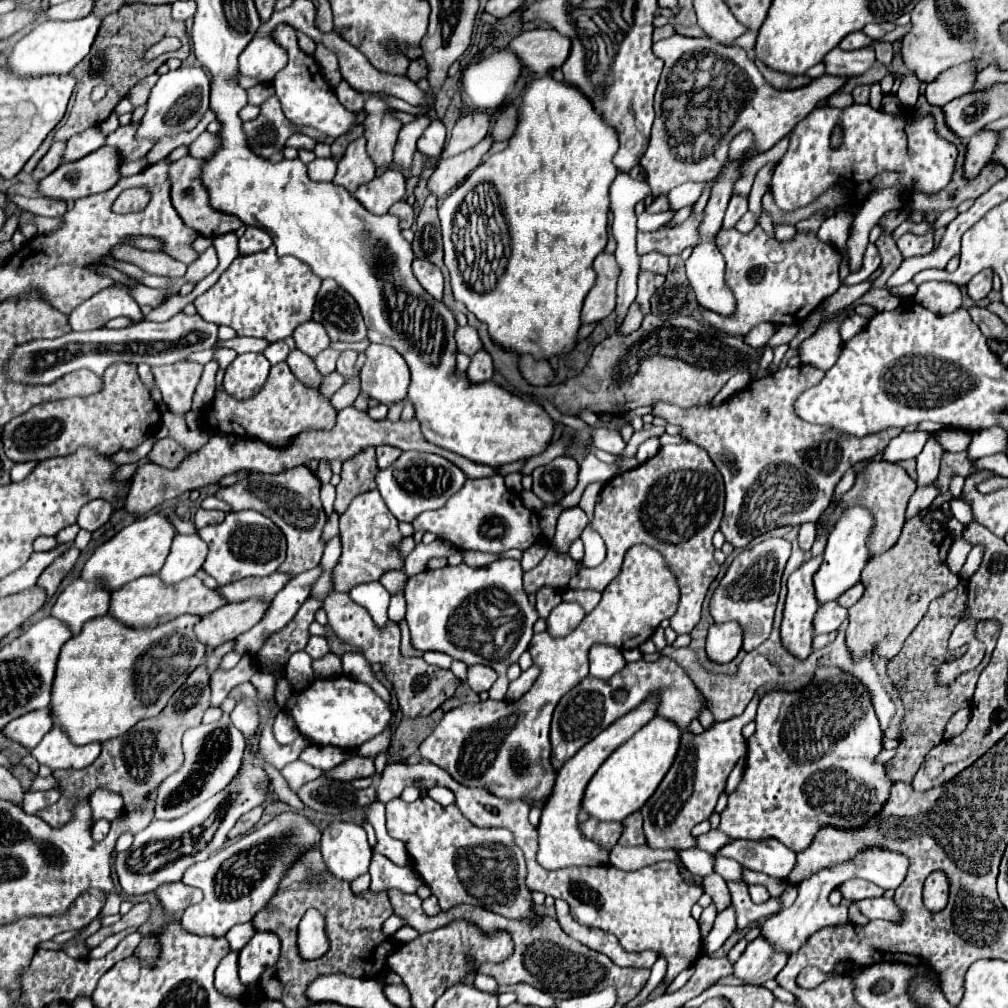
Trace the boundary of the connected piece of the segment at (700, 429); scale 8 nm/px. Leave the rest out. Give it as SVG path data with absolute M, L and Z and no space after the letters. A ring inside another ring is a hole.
M809 365L785 367L769 377L751 381L745 391L719 407L681 409L669 403L653 405L653 415L681 425L681 435L703 447L723 475L727 497L721 531L733 547L745 547L757 535L781 525L817 521L819 513L829 505L835 485L853 465L853 459L855 463L873 459L887 447L891 437L901 433L901 429L885 429L867 437L851 437L831 427L799 421L795 417L799 393L815 387L823 375L823 371ZM763 409L769 411L767 419L761 419ZM781 463L791 467L769 467Z

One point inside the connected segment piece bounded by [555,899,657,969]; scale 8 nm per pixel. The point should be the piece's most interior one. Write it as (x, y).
(601, 941)

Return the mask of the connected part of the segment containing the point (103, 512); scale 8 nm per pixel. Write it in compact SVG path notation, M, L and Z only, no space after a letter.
M95 499L95 501L89 501L87 505L83 505L83 509L79 511L77 523L79 523L79 527L83 527L87 531L95 531L103 523L107 523L109 517L111 517L111 505L109 505L109 501Z

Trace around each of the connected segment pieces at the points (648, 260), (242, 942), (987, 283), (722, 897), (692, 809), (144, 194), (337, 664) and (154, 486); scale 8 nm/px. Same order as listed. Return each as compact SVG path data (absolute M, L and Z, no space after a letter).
M647 253L641 257L641 269L651 273L667 273L667 257L661 253Z
M249 921L249 923L243 923L243 925L231 927L225 937L229 939L231 949L241 949L241 947L245 947L251 941L251 937L255 935L255 931L257 931L255 925Z
M983 269L981 273L977 273L969 283L967 283L967 293L979 301L983 299L993 287L993 271L991 269Z
M713 873L704 877L703 889L715 901L717 914L724 911L731 904L731 896L727 884L719 874Z
M755 695L743 715L727 721L717 721L699 735L691 731L681 733L679 753L671 769L667 771L667 777L663 777L663 785L659 785L655 797L651 797L651 801L647 801L647 805L643 805L641 809L643 829L647 845L651 849L683 851L695 845L691 829L697 823L709 819L709 815L715 809L719 793L725 789L731 769L735 767L737 759L747 753L747 741L741 731L749 721L755 719L759 701L760 698Z
M146 188L127 189L123 191L117 201L113 203L115 213L131 213L131 211L141 211L149 202L150 193Z
M329 651L313 661L313 673L315 677L335 677L341 673L341 659L333 651Z
M345 407L341 411L337 411L337 421L333 425L333 429L305 429L303 433L297 433L295 437L291 437L291 441L283 447L283 449L275 449L273 445L261 445L261 441L247 441L241 439L237 443L229 443L229 439L223 433L215 433L213 439L209 439L209 443L195 451L189 453L179 467L175 469L167 469L161 467L157 463L143 463L137 467L135 475L133 475L133 483L131 483L131 491L125 499L125 511L131 515L141 515L147 513L149 509L185 493L185 491L193 491L205 485L217 485L225 475L231 475L239 469L251 469L251 471L259 471L259 473L283 473L291 467L297 465L305 465L311 459L339 459L339 461L347 461L353 455L357 455L361 449L365 447L379 447L379 445L393 445L399 447L401 451L427 451L427 453L435 453L441 455L445 459L449 459L451 463L455 463L467 477L477 479L477 477L493 477L497 473L497 467L487 467L487 465L479 465L473 461L467 461L465 457L459 457L447 449L439 449L431 443L427 443L421 435L419 423L413 419L409 423L397 421L373 421L367 413L357 411L355 407Z

